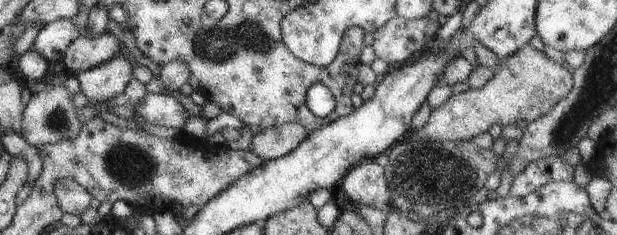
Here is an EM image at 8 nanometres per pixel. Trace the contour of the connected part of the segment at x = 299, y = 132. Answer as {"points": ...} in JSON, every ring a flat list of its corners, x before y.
{"points":[[295,123,265,128,253,136,250,151,261,160,276,159,297,148,297,144,301,144,309,136,309,132,305,126]]}

